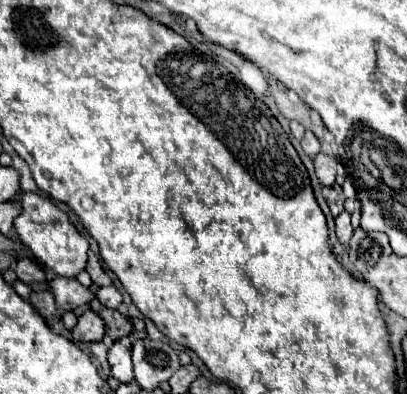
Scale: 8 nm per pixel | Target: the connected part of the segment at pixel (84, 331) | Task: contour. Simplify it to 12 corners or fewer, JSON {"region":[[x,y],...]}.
{"region":[[86,310],[72,330],[76,344],[104,338],[104,320]]}

